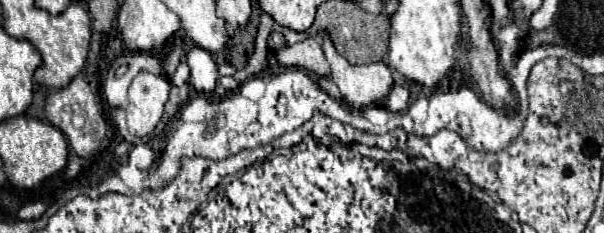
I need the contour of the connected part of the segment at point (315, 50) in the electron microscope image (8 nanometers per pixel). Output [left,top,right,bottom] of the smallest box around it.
[277,37,329,77]

